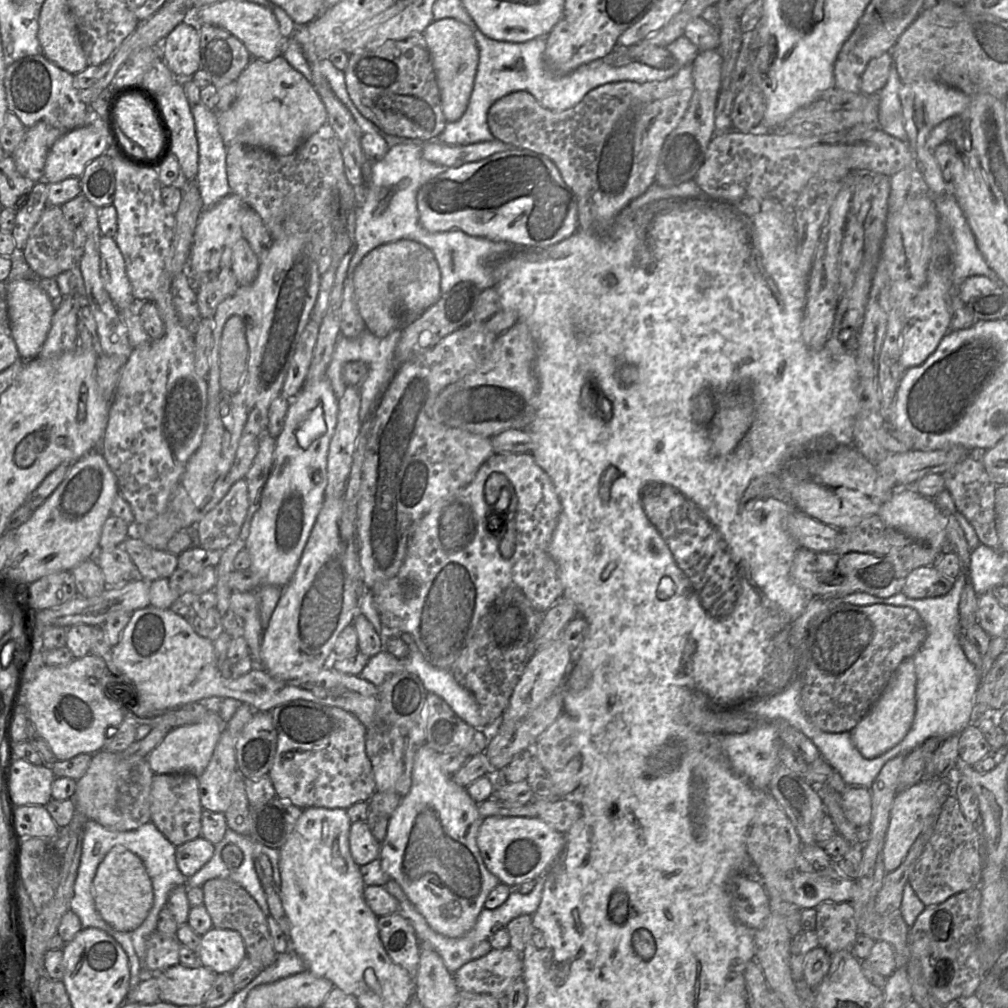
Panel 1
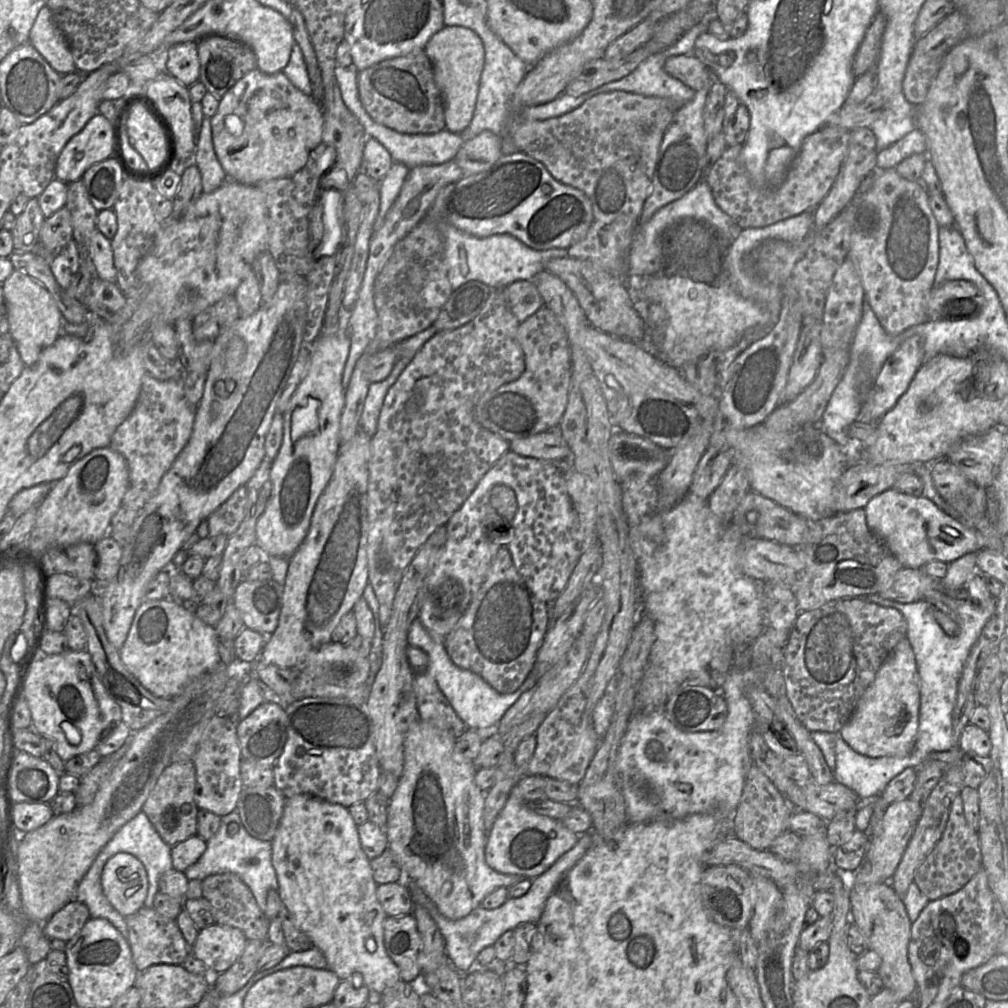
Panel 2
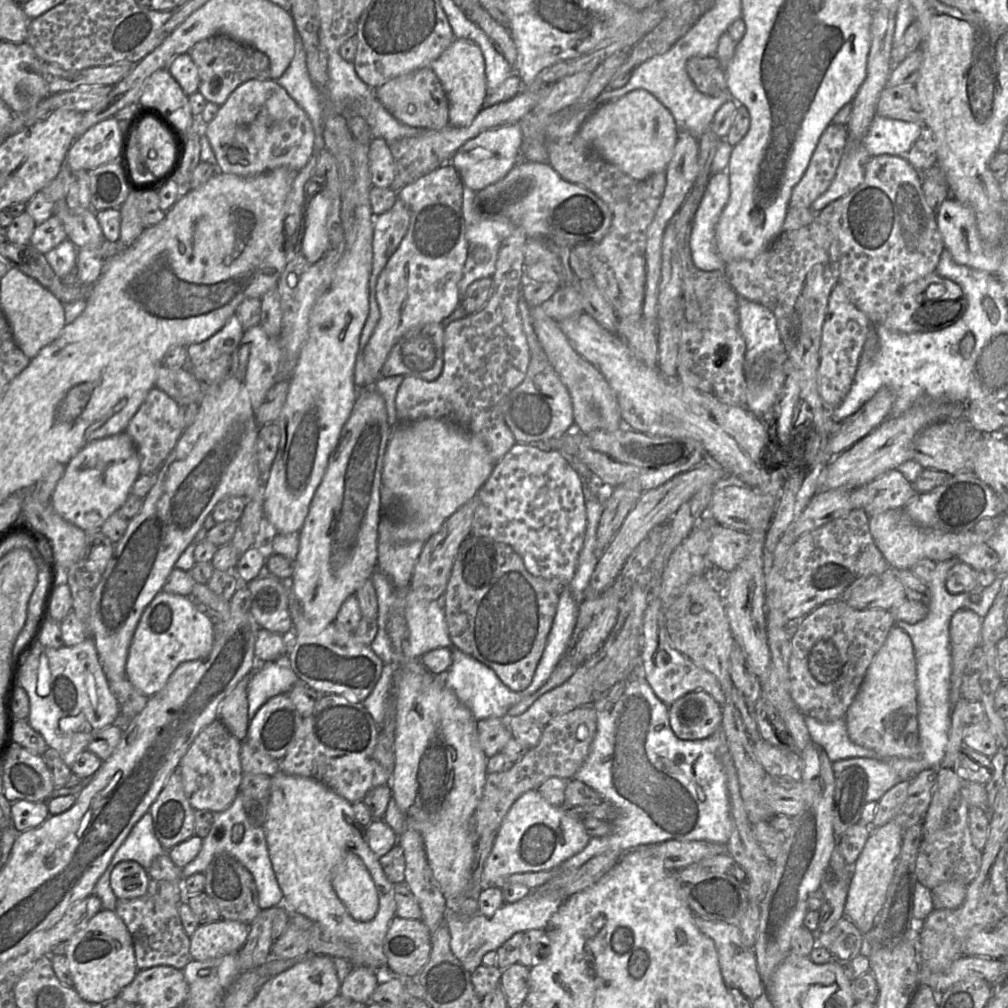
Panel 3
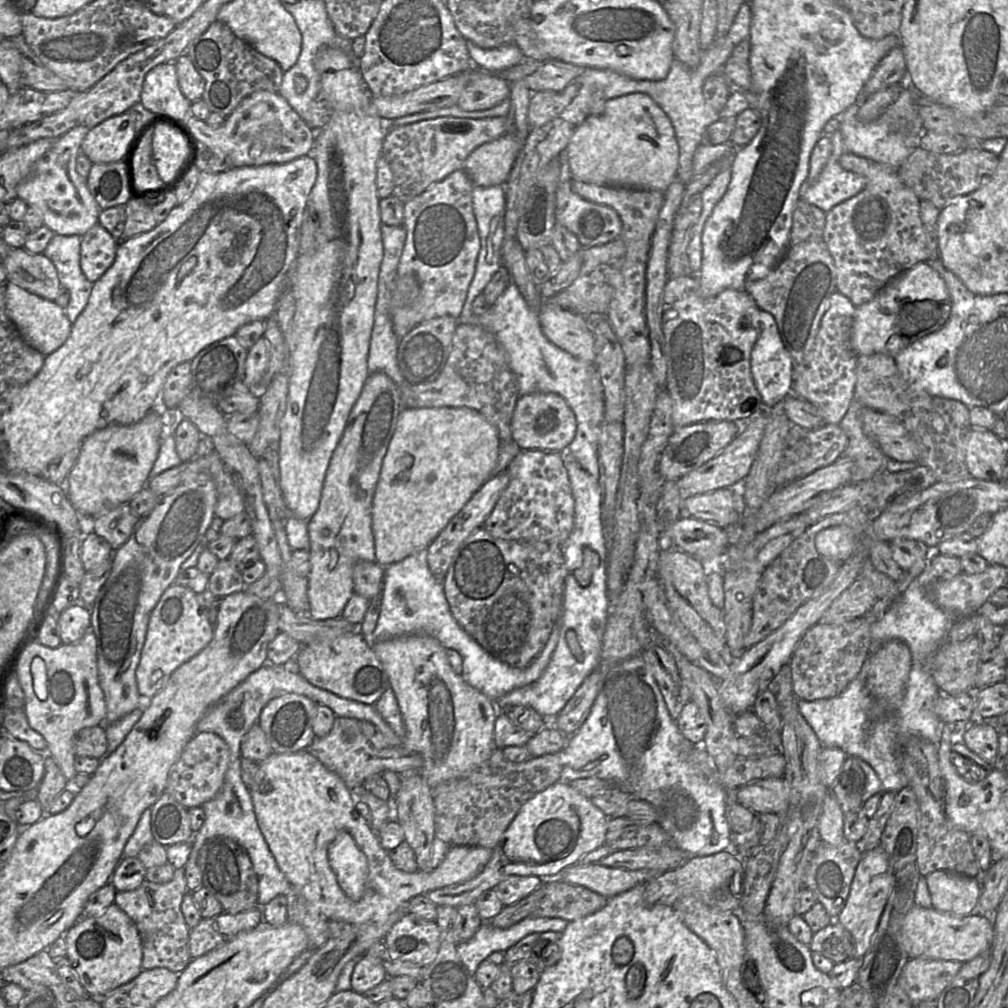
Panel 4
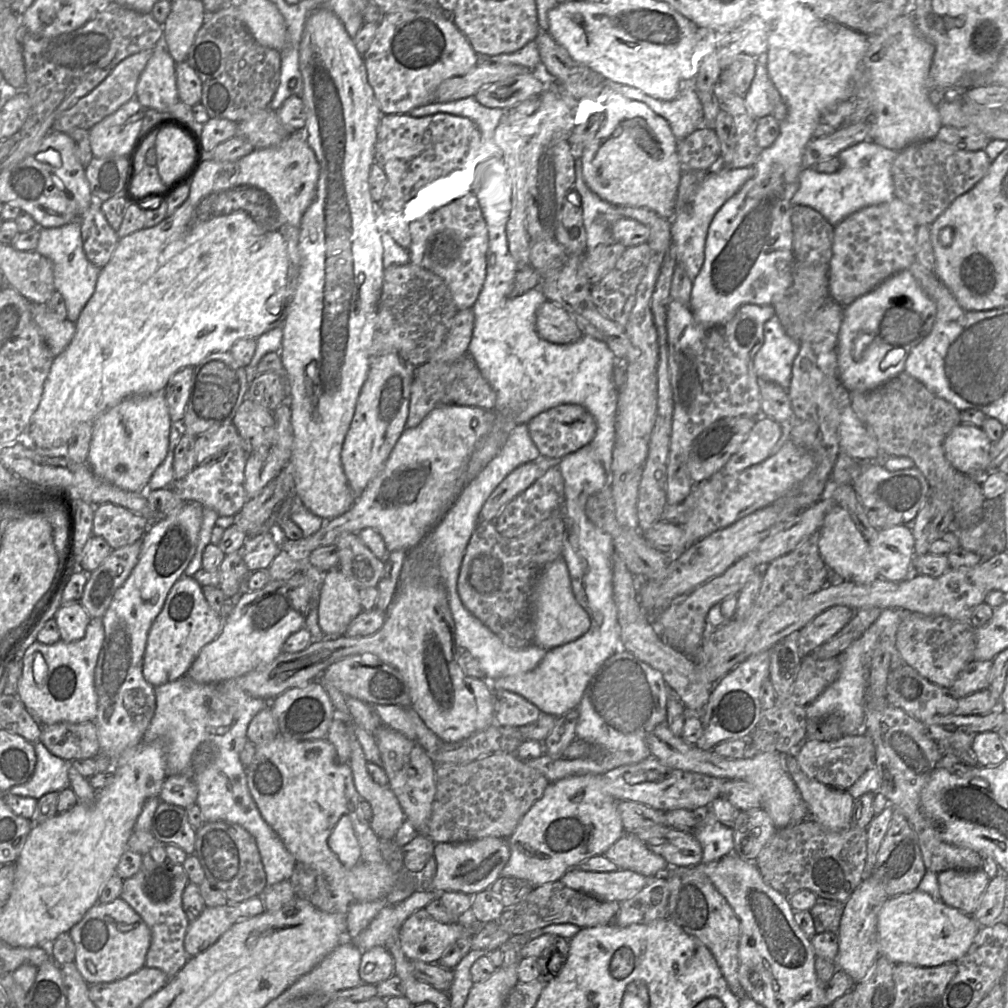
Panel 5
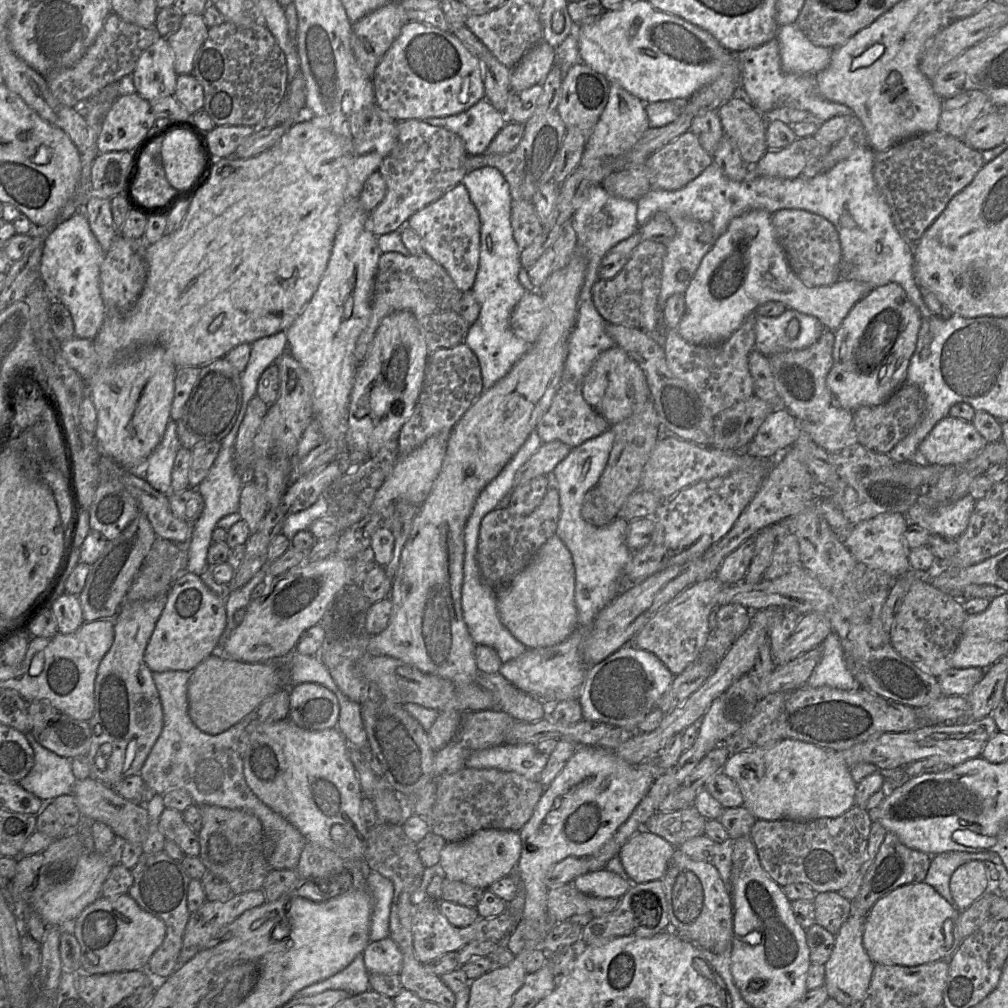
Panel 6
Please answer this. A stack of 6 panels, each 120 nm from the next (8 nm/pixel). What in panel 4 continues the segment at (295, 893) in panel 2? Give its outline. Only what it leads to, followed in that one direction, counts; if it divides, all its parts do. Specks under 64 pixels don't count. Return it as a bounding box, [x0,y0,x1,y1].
[248,749,493,924]

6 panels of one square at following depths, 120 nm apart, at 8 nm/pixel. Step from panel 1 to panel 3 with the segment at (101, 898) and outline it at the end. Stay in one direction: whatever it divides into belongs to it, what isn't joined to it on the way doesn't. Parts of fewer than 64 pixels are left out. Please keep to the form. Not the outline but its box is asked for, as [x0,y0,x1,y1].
[110,861,150,900]

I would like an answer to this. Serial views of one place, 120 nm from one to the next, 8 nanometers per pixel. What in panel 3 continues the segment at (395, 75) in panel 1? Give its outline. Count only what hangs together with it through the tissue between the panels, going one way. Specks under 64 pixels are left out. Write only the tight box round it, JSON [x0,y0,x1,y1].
[374,67,449,129]

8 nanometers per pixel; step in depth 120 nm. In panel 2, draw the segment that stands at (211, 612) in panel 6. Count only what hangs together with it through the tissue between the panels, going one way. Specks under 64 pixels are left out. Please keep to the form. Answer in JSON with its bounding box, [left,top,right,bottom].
[119,598,221,700]

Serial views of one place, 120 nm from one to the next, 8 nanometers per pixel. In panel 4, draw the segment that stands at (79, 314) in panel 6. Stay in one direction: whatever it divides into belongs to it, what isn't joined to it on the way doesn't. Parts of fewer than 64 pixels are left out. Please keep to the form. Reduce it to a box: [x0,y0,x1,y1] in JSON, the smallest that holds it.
[42,234,93,323]

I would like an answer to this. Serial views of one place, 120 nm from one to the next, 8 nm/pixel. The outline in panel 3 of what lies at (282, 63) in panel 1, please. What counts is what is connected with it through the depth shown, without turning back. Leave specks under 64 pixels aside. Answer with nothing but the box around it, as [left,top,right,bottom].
[203,80,315,177]

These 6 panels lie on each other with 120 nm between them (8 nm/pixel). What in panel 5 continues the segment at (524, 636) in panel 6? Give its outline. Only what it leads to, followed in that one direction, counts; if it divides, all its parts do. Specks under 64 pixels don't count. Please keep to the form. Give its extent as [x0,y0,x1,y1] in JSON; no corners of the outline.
[530,556,590,650]

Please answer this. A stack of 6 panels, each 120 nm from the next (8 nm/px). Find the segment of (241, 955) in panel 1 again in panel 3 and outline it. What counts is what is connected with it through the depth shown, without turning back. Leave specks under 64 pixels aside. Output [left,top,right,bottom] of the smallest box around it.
[190,918,248,961]

